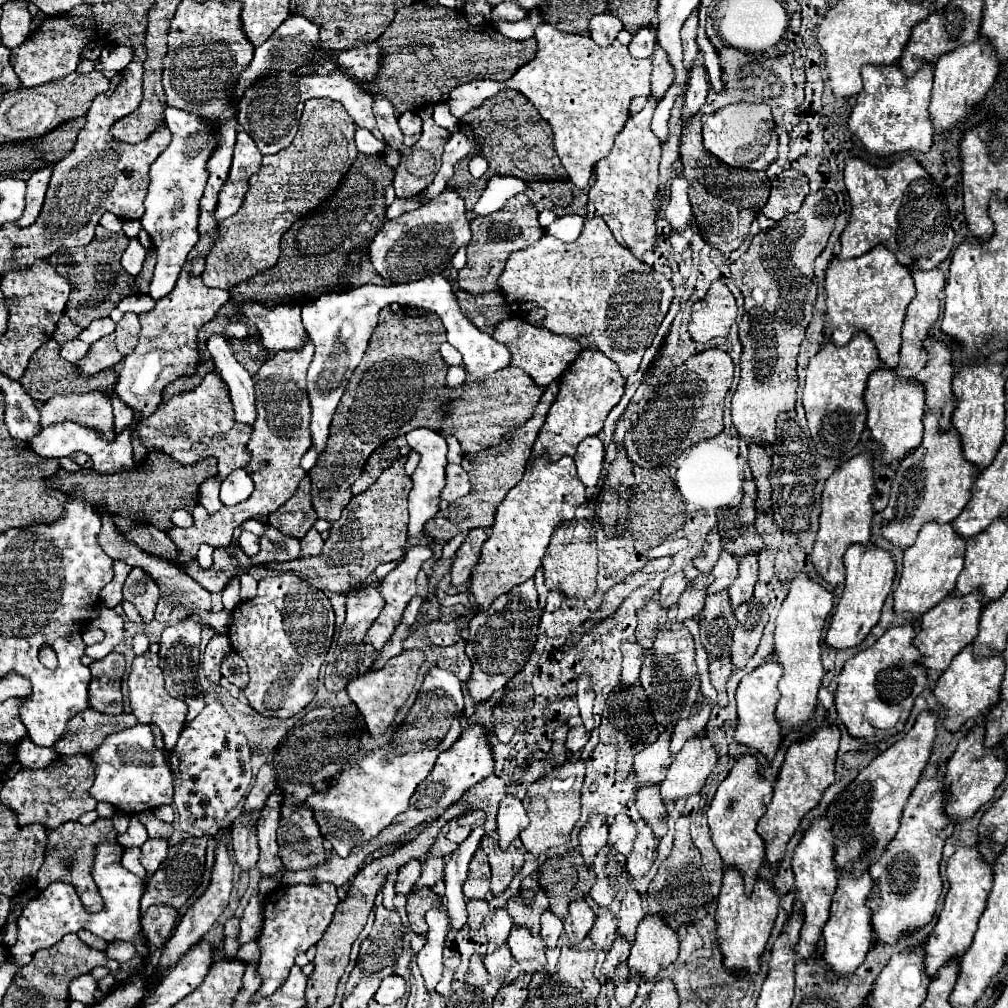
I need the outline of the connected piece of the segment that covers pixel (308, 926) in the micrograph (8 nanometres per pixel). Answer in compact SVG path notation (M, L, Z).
M333 883L279 887L265 897L265 905L263 905L265 921L263 921L261 935L257 939L259 951L261 951L261 957L257 963L261 987L251 997L251 1003L257 1003L259 999L273 995L285 983L295 957L299 953L305 953L309 947L313 947L321 939L323 931L331 923L331 915L337 903L339 903L339 895Z

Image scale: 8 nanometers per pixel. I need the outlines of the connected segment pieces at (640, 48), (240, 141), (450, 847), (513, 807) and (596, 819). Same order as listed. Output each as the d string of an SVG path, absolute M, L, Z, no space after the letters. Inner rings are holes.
M643 27L633 35L629 43L629 53L635 59L647 59L653 55L653 45L655 45L655 31L649 27Z
M239 131L227 183L245 183L249 181L251 175L257 175L259 169L261 169L261 151L245 131Z
M443 827L441 833L437 835L433 847L431 847L431 855L435 855L435 857L445 857L445 855L451 855L455 849L457 849L457 845L451 843L451 841L445 837L445 827Z
M507 795L497 811L497 833L499 847L509 849L511 841L519 837L519 833L529 825L529 817L521 805L521 801L513 795Z
M591 815L587 825L579 833L579 851L585 859L585 865L593 869L593 859L607 845L607 819L603 815Z

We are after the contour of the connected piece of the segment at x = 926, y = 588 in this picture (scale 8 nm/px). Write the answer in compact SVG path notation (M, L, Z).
M929 521L917 535L913 547L905 549L903 557L903 573L899 585L893 593L895 597L895 611L897 613L911 613L911 619L921 617L929 607L937 605L945 595L955 589L955 581L963 569L967 541L961 537L951 523L937 523Z

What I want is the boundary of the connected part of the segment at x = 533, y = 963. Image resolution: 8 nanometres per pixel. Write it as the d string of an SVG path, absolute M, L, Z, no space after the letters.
M513 927L507 945L515 959L515 964L506 975L508 983L513 982L521 972L533 974L544 971L547 961L545 961L545 943L541 937L533 937L523 927Z

